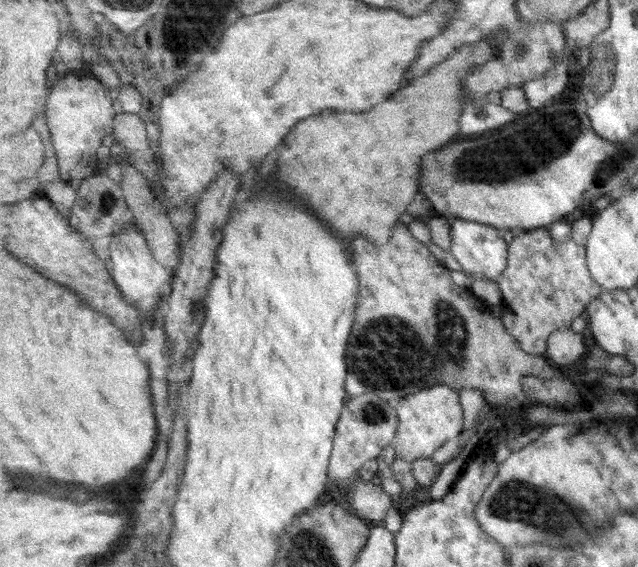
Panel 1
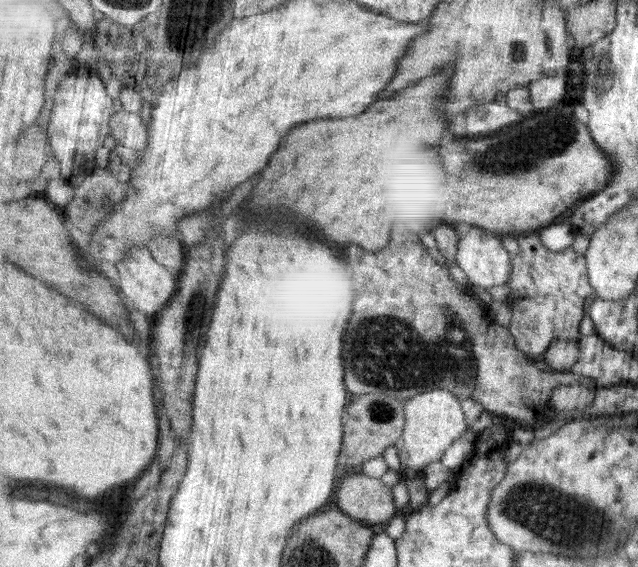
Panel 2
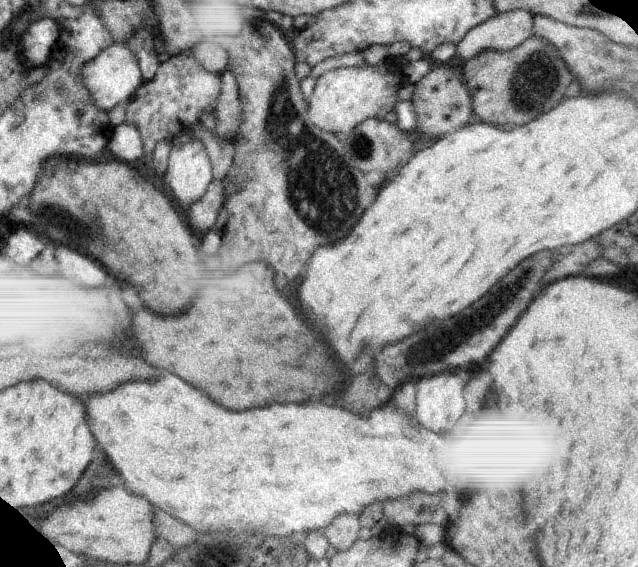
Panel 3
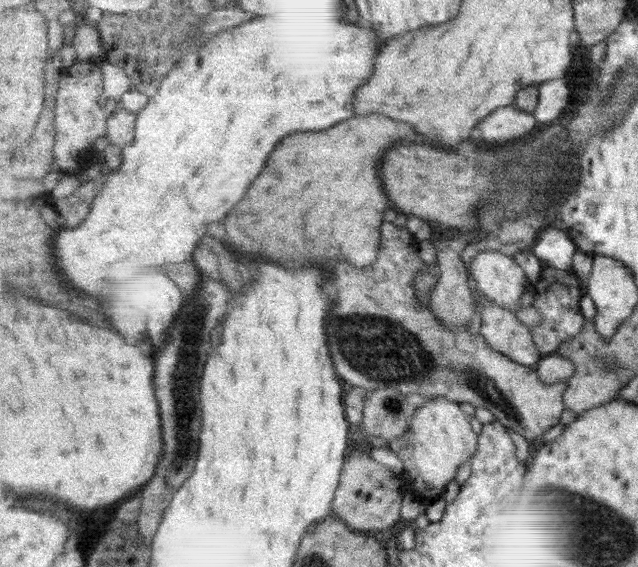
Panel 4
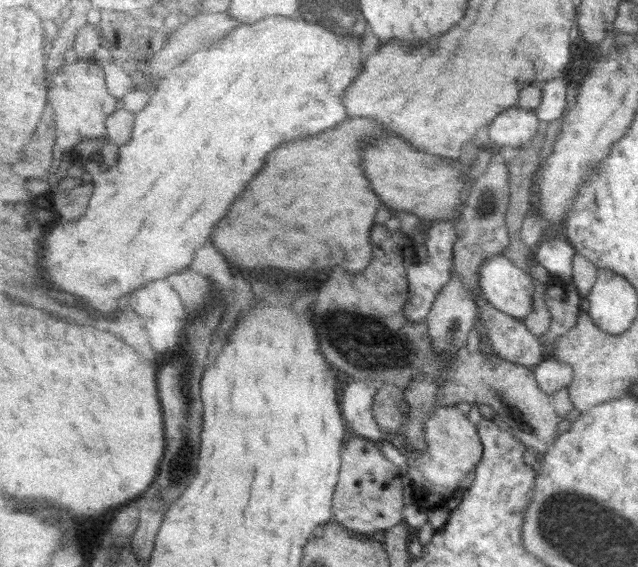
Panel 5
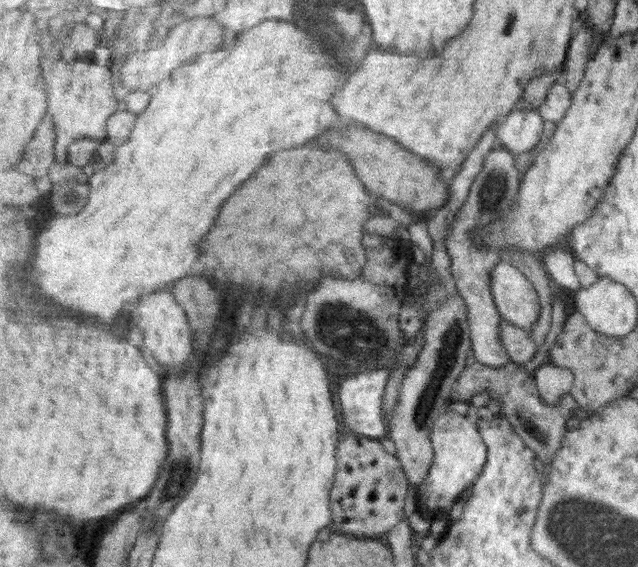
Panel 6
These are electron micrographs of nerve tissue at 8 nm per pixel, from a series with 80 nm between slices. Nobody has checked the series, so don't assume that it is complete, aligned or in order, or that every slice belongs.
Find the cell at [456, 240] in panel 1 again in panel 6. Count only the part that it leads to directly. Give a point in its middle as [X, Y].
[515, 294]

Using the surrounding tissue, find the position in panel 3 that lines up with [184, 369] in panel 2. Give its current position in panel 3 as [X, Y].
[474, 322]

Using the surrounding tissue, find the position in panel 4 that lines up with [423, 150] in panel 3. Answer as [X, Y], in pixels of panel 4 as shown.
[344, 451]

